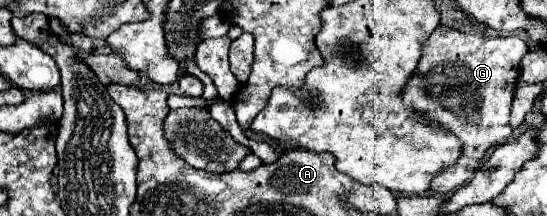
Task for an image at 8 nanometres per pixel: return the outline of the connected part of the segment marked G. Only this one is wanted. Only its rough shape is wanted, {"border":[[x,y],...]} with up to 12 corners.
{"border":[[439,26],[403,102],[463,140],[431,192],[513,136],[517,36]]}

